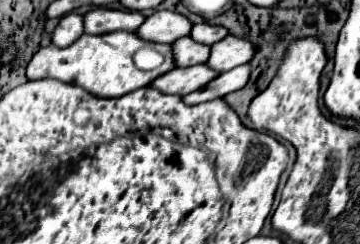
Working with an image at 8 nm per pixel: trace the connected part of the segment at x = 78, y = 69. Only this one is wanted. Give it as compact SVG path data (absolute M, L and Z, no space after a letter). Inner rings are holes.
M115 31L115 33L105 33L105 35L81 35L75 41L75 45L69 45L65 49L59 49L55 45L41 47L27 65L27 79L31 81L33 79L57 79L63 83L79 85L97 97L121 97L139 87L147 87L147 83L171 71L173 67L175 63L171 61L171 45L159 45L159 43L155 45L155 43L139 39L135 33ZM143 47L151 47L165 57L161 67L151 69L151 71L143 71L135 67L133 55Z

